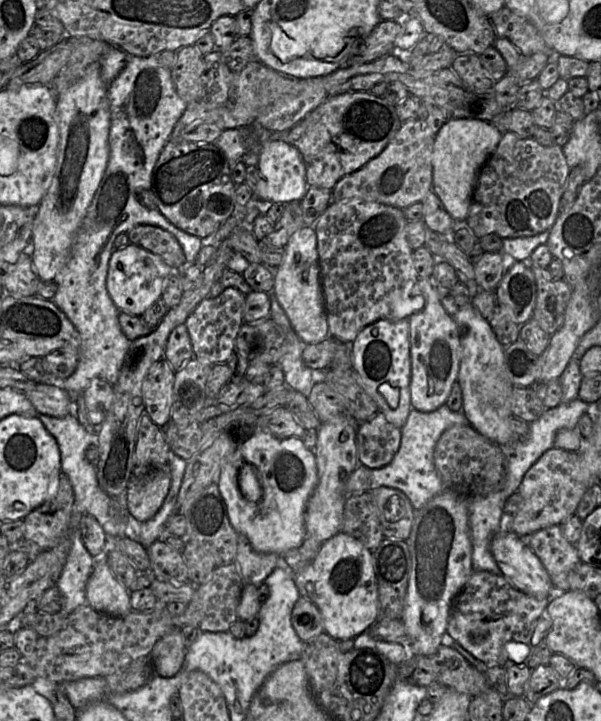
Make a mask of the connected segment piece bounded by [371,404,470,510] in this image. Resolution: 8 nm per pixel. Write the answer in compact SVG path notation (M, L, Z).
M446 404L432 412L421 412L412 408L402 428L400 448L394 459L385 467L371 470L371 488L386 486L398 489L408 497L415 510L424 507L445 490L435 467L434 449L443 432L456 424L470 423L462 411L454 412Z

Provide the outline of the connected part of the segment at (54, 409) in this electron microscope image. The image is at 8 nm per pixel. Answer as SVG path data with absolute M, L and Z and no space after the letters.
M37 383L35 387L24 393L35 409L47 416L62 418L70 414L72 397L63 388L45 383Z

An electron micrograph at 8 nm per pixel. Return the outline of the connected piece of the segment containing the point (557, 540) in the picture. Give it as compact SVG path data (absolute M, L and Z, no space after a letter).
M553 525L521 538L545 567L554 591L570 590L568 575L581 560L576 545L564 537L560 526Z

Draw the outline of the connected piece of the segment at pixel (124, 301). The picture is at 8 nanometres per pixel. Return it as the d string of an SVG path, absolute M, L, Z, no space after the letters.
M129 243L126 247L113 251L108 266L106 288L120 312L140 317L161 297L169 277L178 275L178 271L166 264L160 256Z

